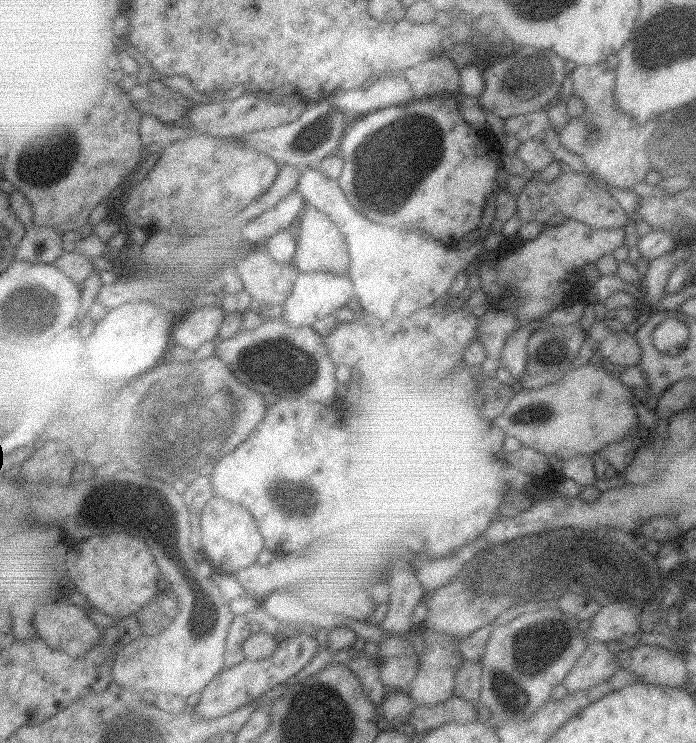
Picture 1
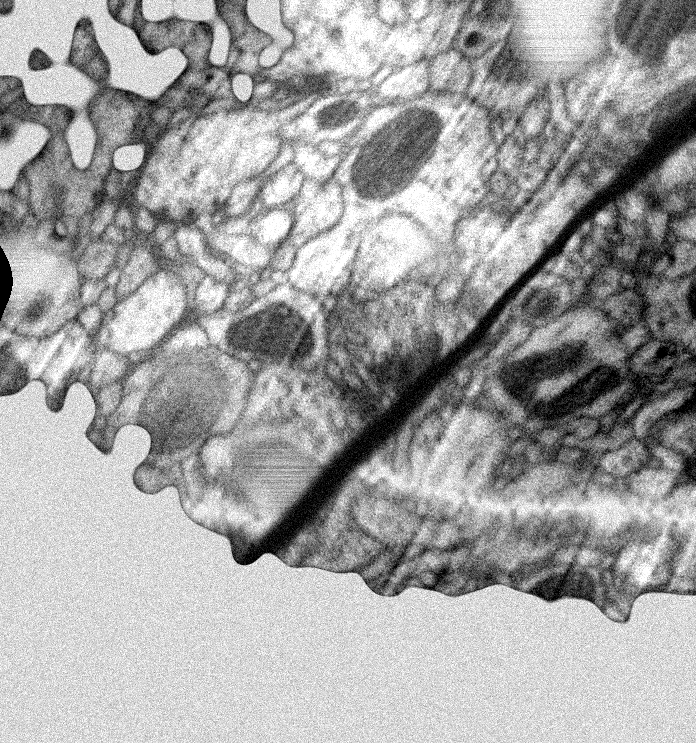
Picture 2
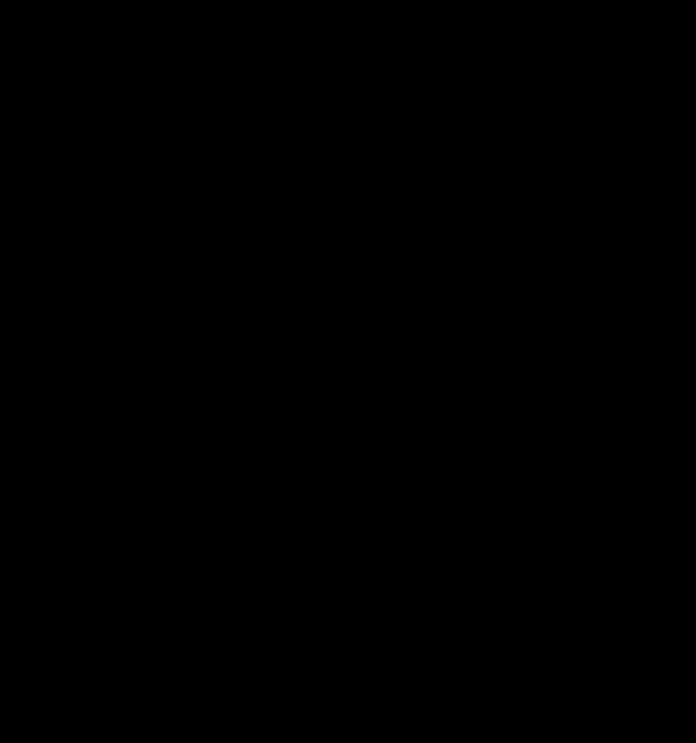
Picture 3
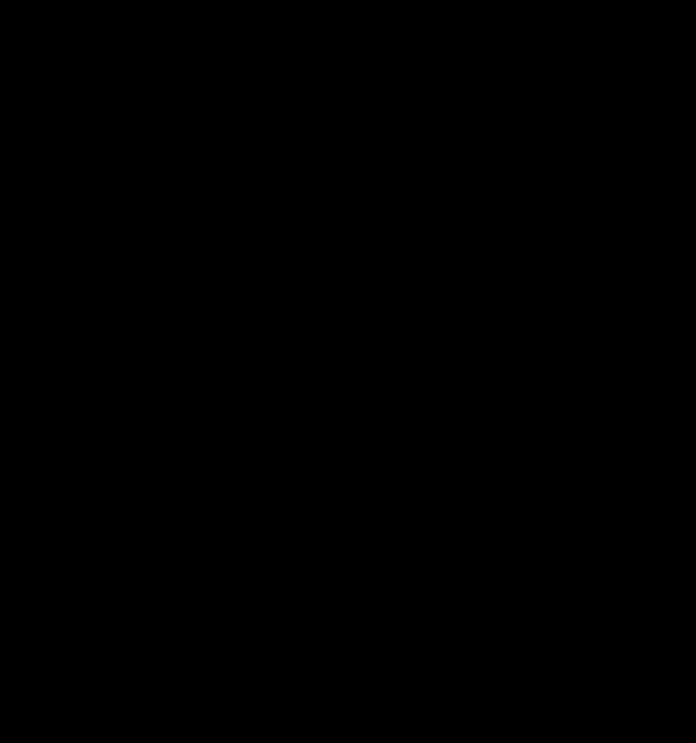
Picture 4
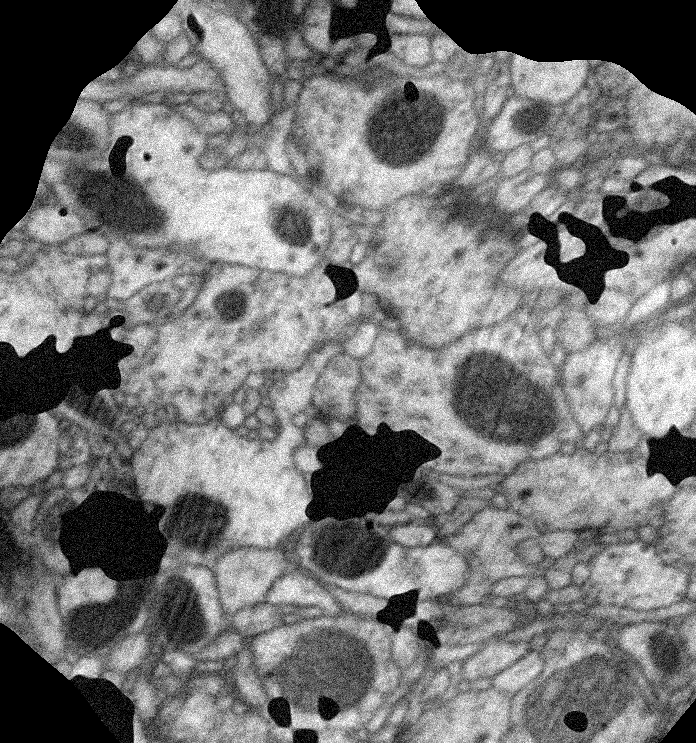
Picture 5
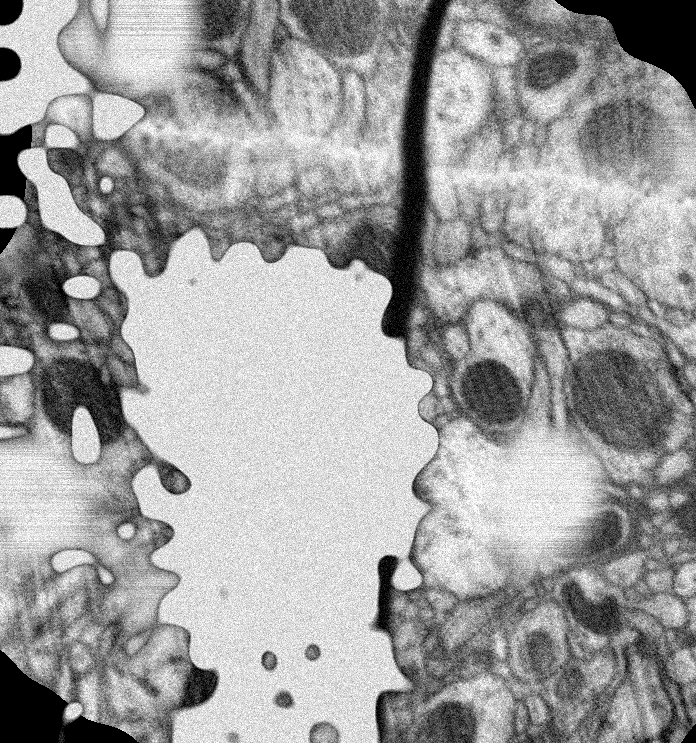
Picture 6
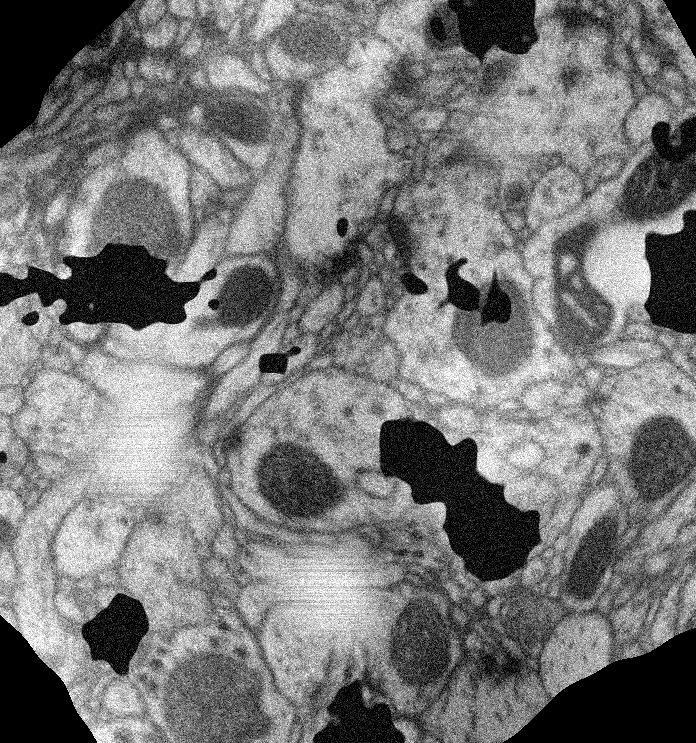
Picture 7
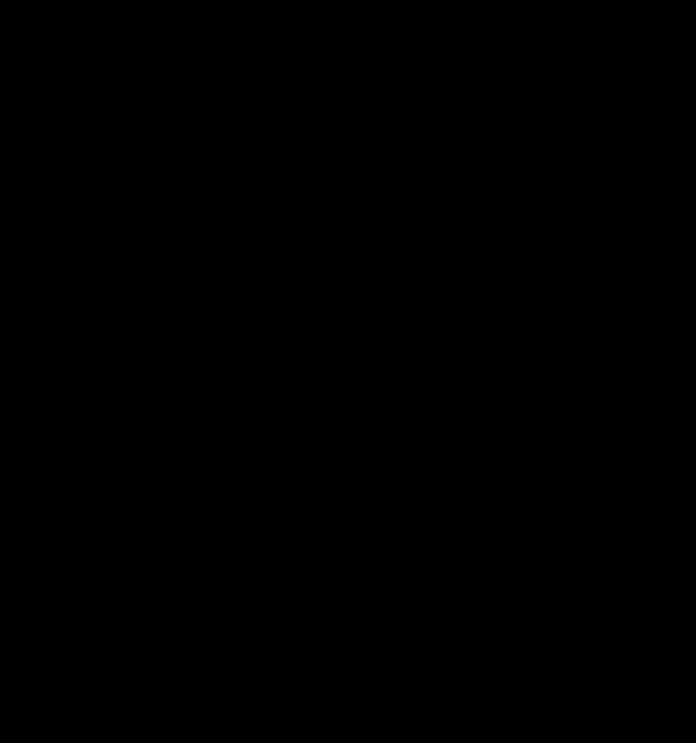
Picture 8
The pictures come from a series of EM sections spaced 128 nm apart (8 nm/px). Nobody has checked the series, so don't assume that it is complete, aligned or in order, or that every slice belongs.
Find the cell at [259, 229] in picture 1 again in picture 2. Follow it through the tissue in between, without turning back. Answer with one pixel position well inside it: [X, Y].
[288, 184]

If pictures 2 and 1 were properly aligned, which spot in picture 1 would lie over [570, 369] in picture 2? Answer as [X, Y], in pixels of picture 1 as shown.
[594, 411]

